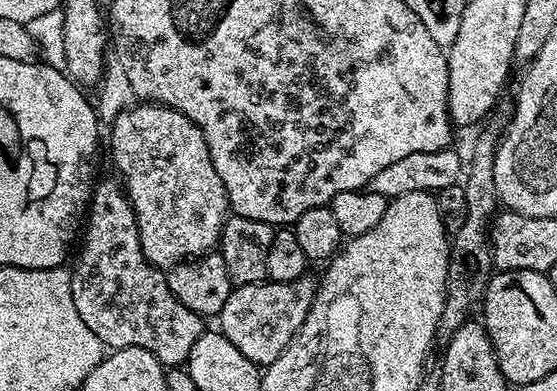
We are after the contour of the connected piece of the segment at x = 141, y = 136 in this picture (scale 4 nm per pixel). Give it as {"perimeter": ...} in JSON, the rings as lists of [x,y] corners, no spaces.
{"perimeter":[[[139,102],[130,108],[125,108],[109,124],[109,130],[111,130],[111,160],[115,163],[116,170],[119,171],[117,173],[118,179],[121,181],[126,198],[133,208],[137,230],[141,238],[143,257],[157,268],[170,270],[177,264],[190,262],[200,256],[206,256],[219,243],[219,235],[223,232],[223,222],[229,215],[229,205],[225,194],[225,186],[221,182],[221,177],[217,174],[217,169],[213,166],[213,158],[209,158],[209,146],[205,142],[205,134],[201,134],[201,130],[197,125],[189,118],[185,118],[183,112],[178,112],[172,108],[167,108],[164,104],[154,102]]]}

